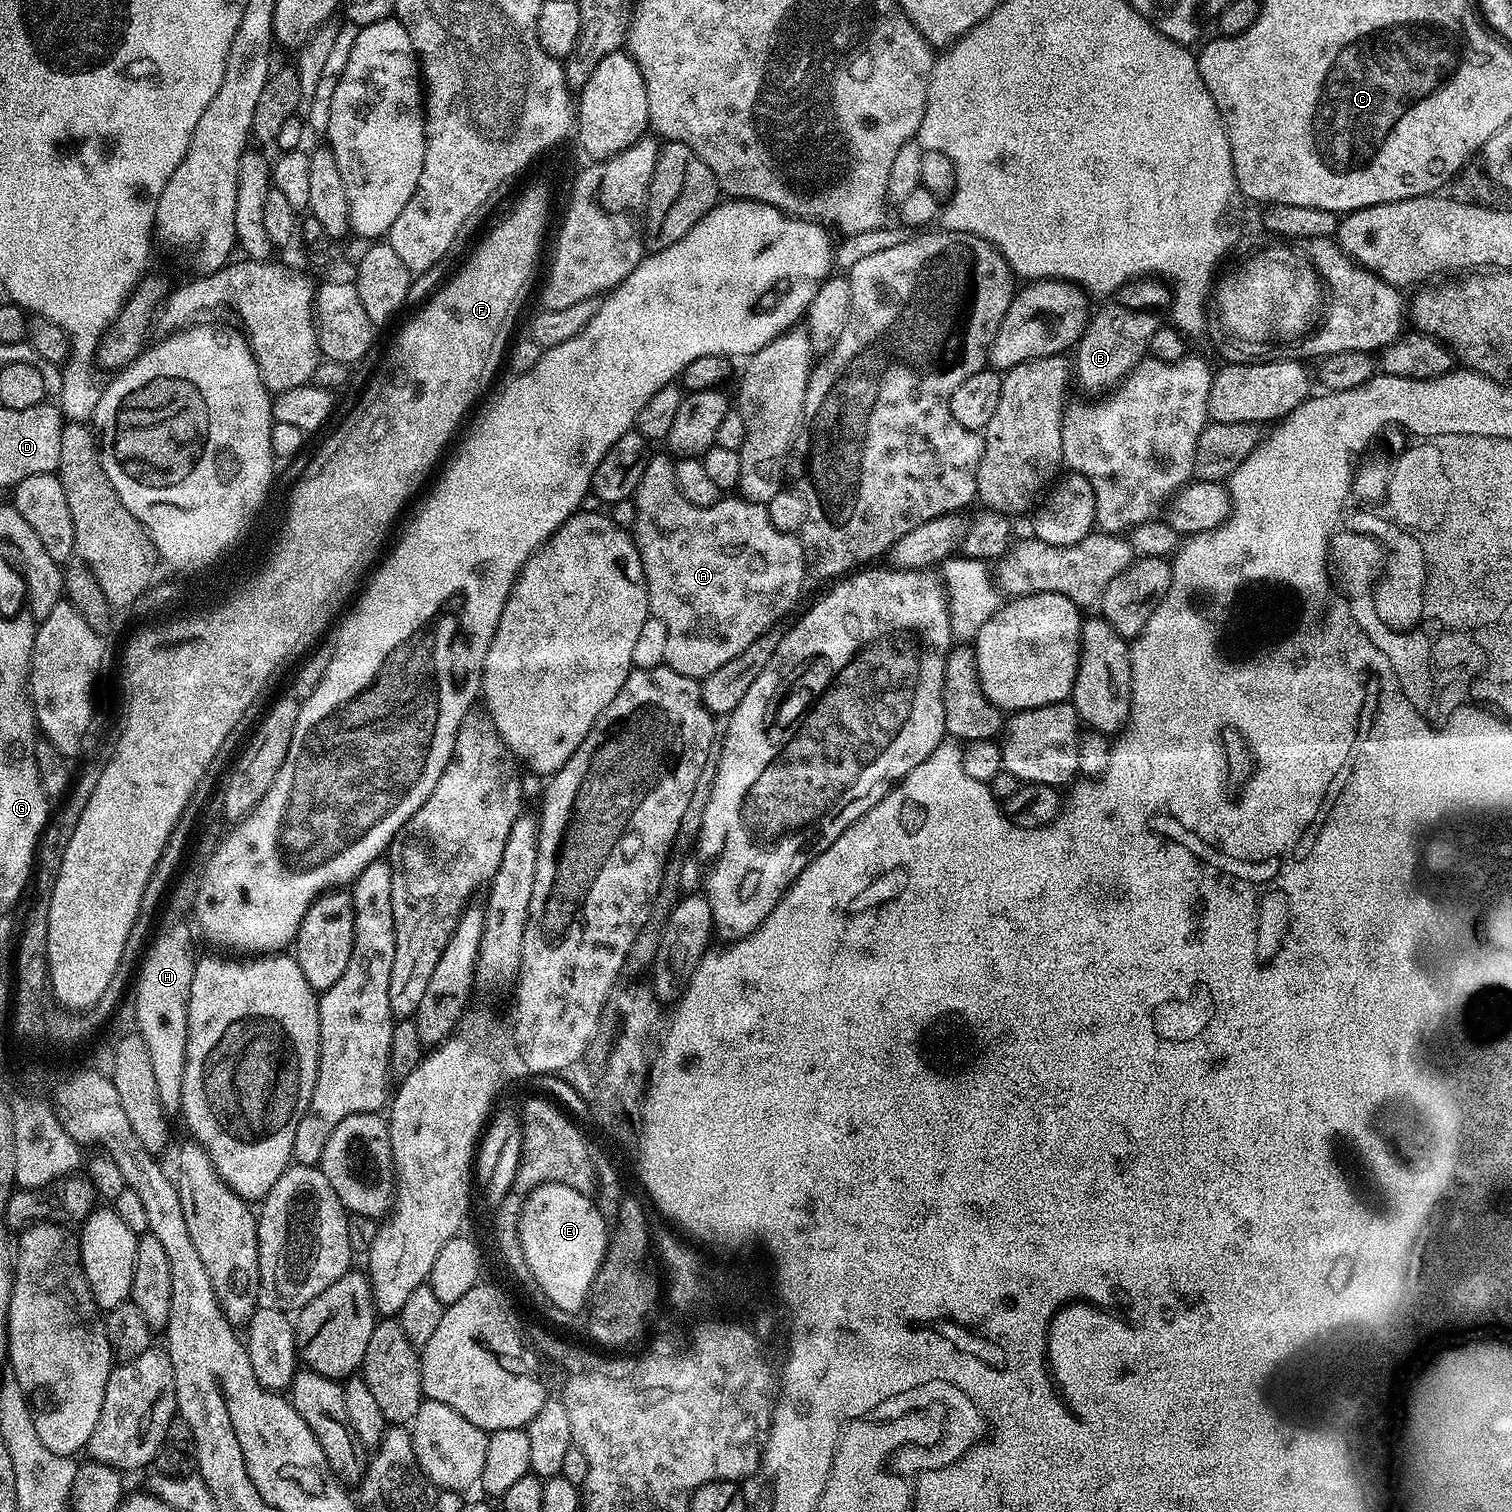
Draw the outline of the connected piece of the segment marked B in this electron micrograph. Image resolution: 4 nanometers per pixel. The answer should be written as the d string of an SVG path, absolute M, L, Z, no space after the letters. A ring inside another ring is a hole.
M1141 278L1131 284L1124 285L1119 292L1115 293L1100 309L1095 309L1094 315L1085 324L1080 339L1074 345L1076 352L1076 364L1074 360L1074 380L1081 384L1088 392L1104 392L1115 389L1120 381L1148 356L1148 343L1157 328L1161 327L1162 320L1156 315L1160 312L1160 307L1165 307L1168 300L1167 291L1150 278Z

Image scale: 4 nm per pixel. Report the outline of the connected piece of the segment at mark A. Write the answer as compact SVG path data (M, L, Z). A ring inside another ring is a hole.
M649 455L646 462L646 470L642 470L642 478L638 482L634 499L636 502L636 527L634 529L634 539L636 549L642 562L642 570L646 578L648 587L648 611L651 615L657 616L662 622L666 622L666 658L664 664L673 668L678 674L691 676L693 680L699 682L705 676L714 674L718 666L726 666L730 658L742 654L754 641L765 639L769 635L768 631L795 606L800 600L800 591L804 588L804 572L806 576L806 565L804 563L804 551L800 545L799 535L783 532L770 522L770 514L763 504L755 504L752 500L745 500L739 495L732 494L727 498L721 498L714 502L714 506L694 506L678 490L676 485L676 469L671 455L664 456Z

